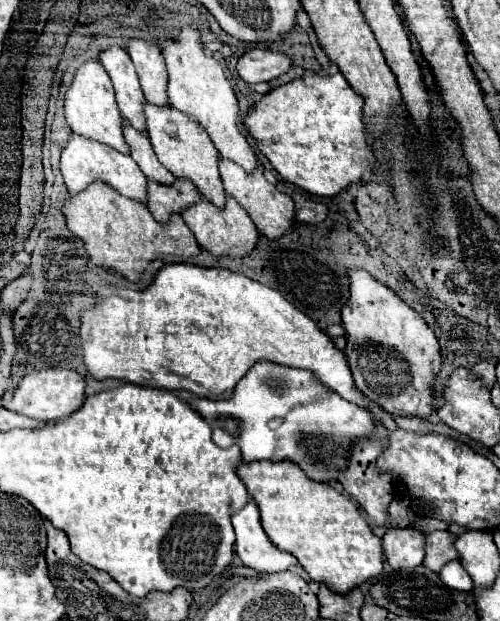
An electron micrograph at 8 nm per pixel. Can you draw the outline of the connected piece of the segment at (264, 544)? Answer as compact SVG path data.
M249 498L249 502L241 510L237 510L231 516L231 520L237 534L235 552L245 566L253 568L259 574L265 574L265 572L273 574L273 572L291 570L293 566L299 564L295 556L291 556L285 550L279 550L269 540L269 536L261 528L259 508L253 498Z

